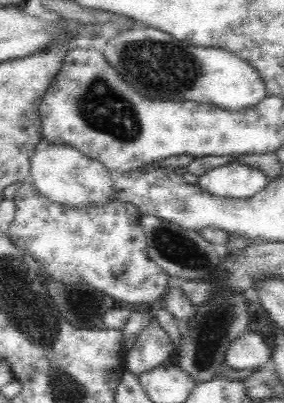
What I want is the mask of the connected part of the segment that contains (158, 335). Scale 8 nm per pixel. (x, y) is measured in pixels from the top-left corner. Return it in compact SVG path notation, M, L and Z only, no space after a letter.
M157 306L151 308L150 313L153 319L137 336L133 348L126 356L126 371L138 378L170 360L172 352L176 350L172 338L156 321Z

